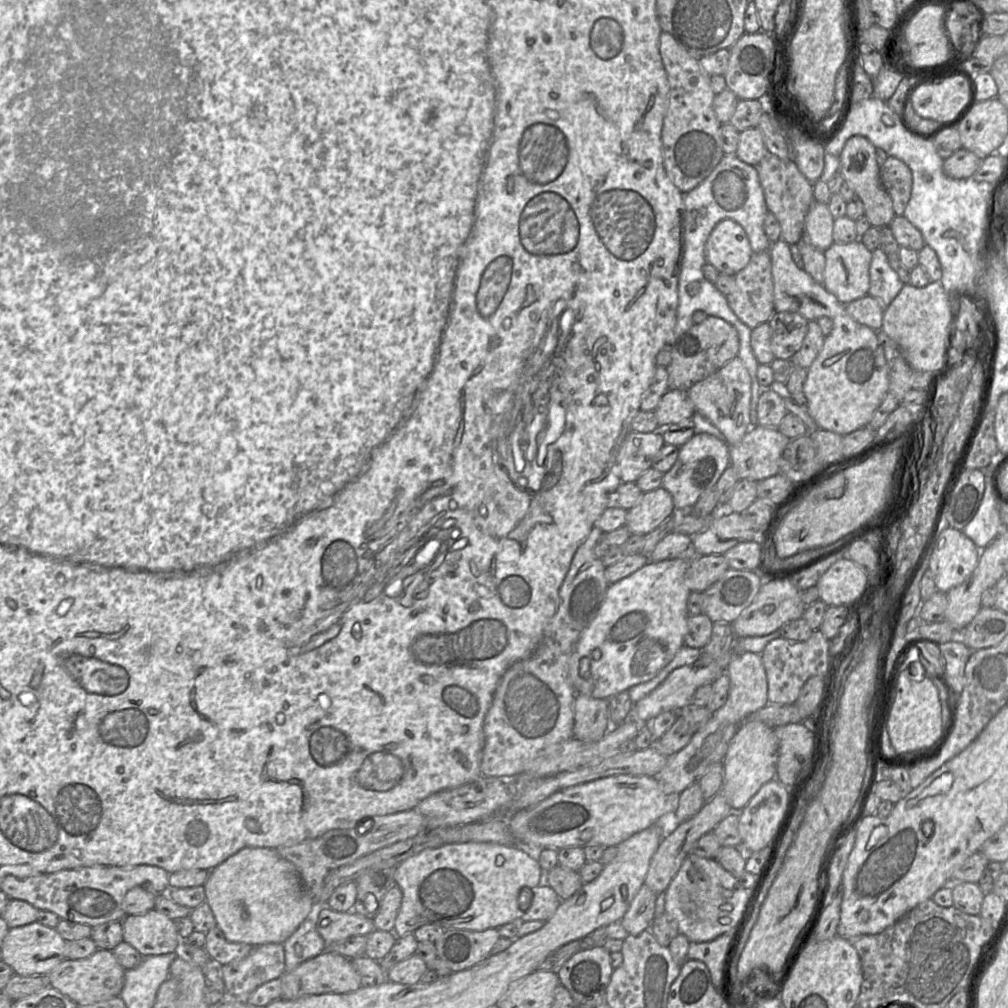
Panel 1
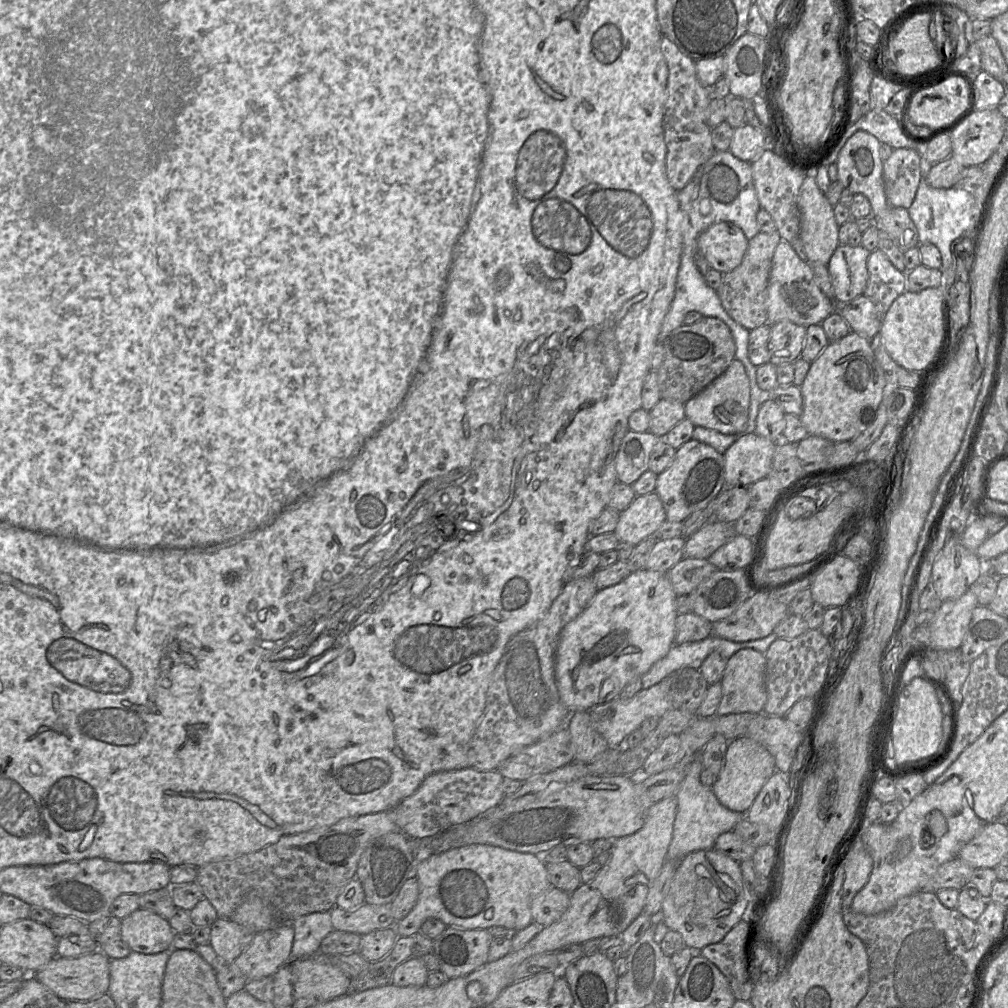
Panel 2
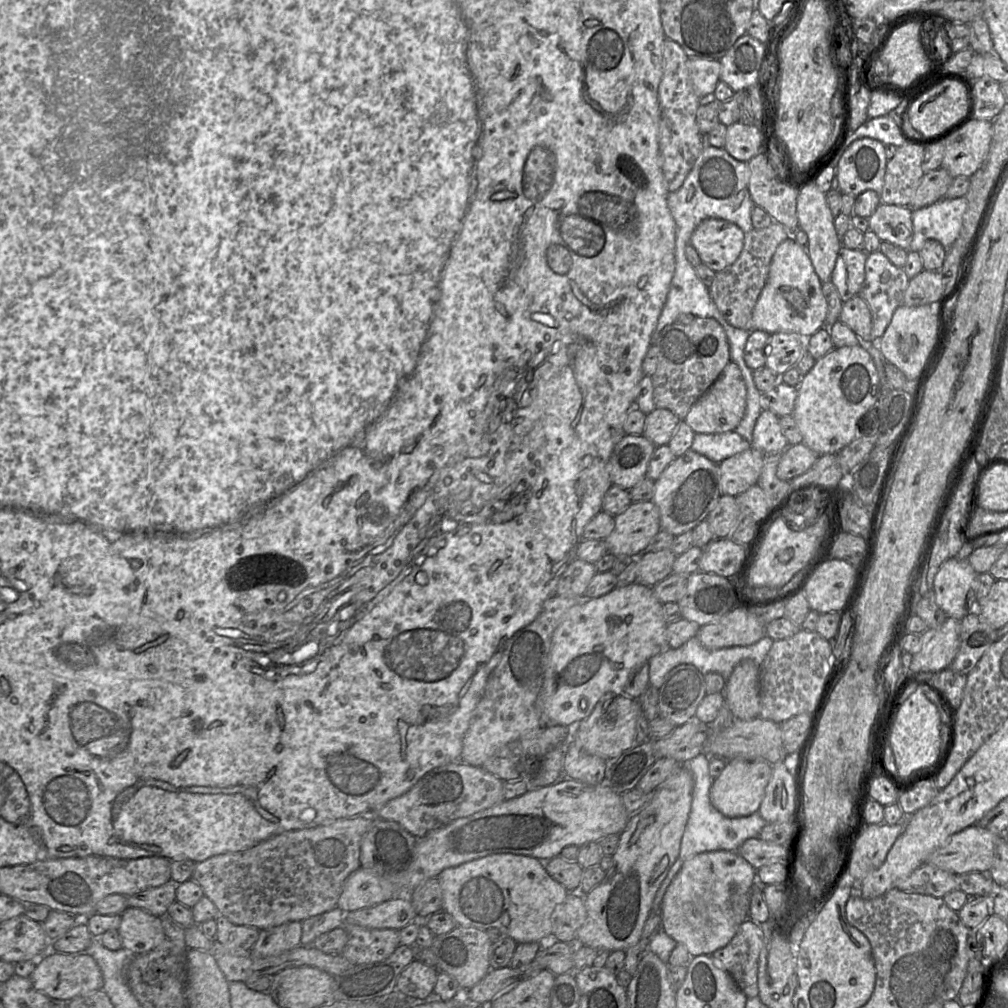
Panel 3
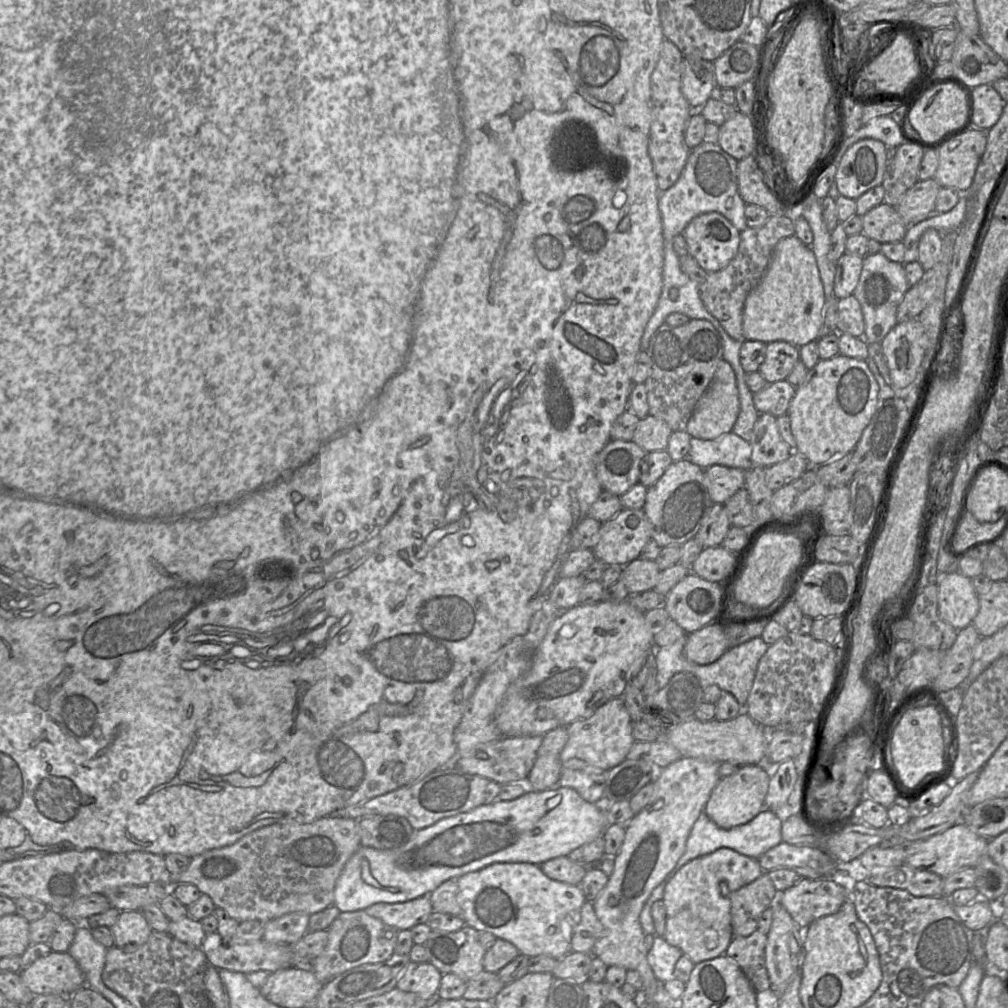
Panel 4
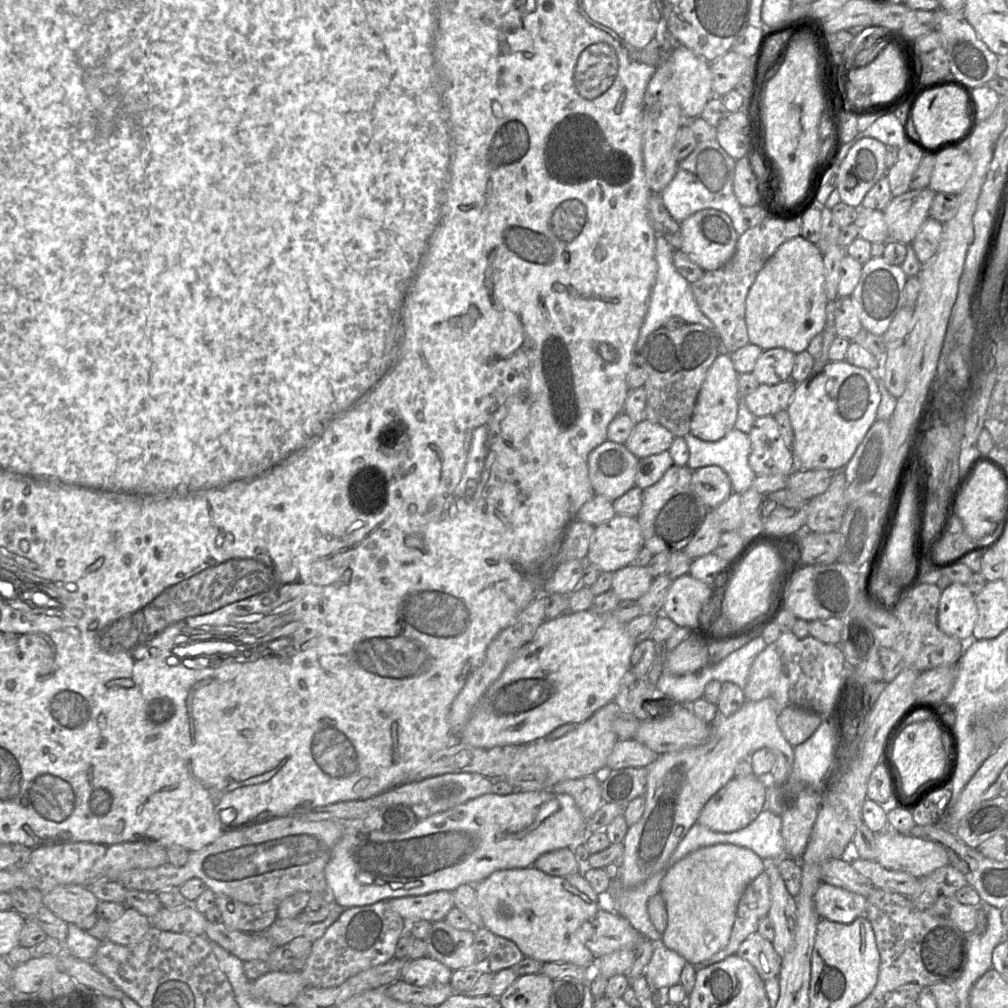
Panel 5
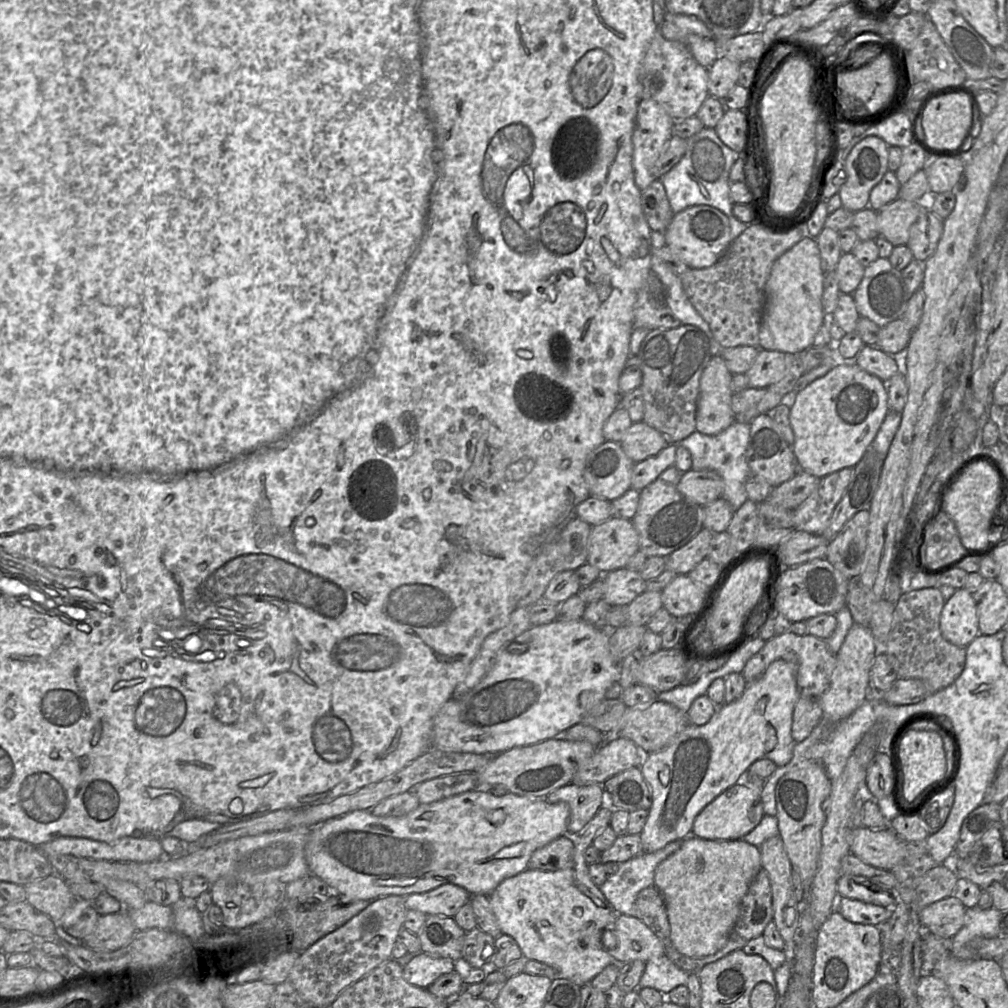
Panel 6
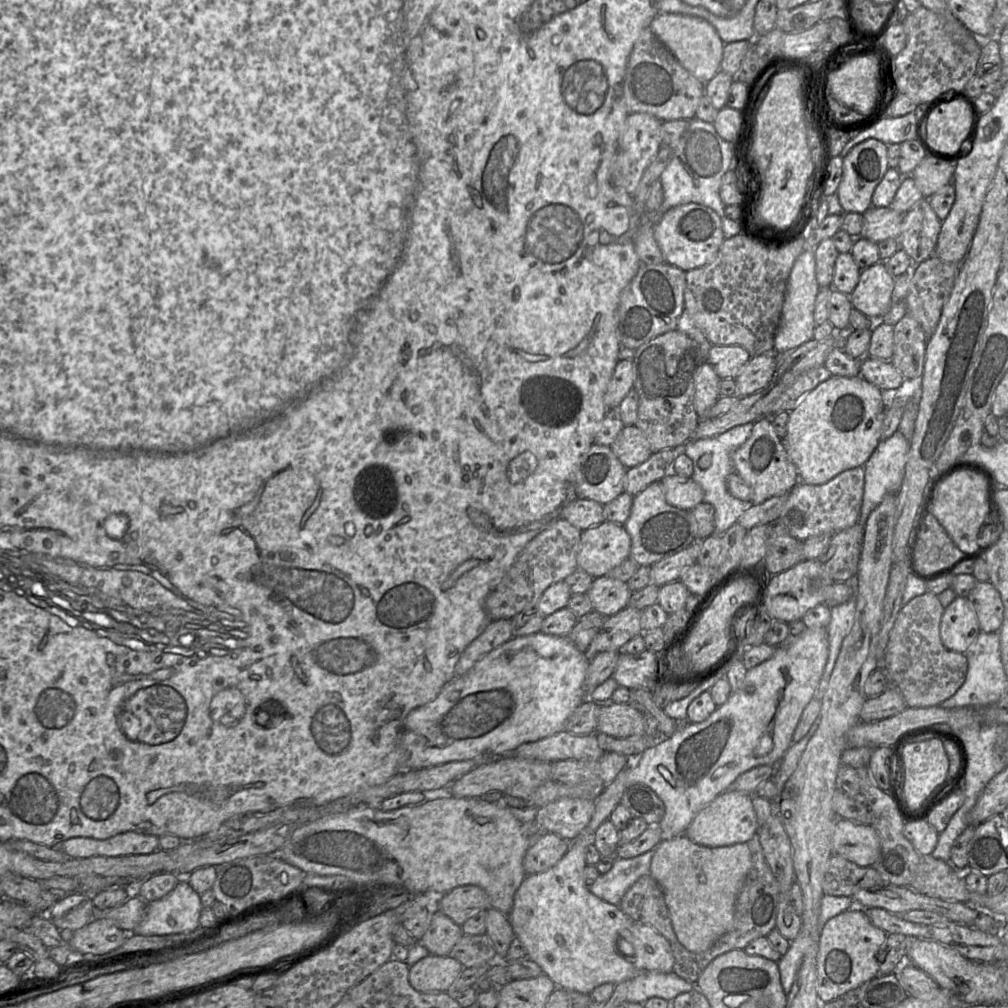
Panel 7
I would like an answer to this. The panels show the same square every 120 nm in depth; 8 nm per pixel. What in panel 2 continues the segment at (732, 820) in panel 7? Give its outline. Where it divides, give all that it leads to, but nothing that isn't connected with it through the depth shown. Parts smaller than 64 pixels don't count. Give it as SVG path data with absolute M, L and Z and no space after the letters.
M745 735L729 741L724 765L711 786L719 802L727 809L747 813L760 790L776 771L775 760L768 749Z

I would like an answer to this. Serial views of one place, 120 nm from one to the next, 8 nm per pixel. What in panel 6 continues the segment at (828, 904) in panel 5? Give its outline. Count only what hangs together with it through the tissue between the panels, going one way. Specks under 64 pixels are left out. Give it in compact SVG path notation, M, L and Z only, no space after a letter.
M840 897L833 901L833 911L838 911L846 920L852 923L877 926L887 921L891 915L891 908L865 903L863 901Z

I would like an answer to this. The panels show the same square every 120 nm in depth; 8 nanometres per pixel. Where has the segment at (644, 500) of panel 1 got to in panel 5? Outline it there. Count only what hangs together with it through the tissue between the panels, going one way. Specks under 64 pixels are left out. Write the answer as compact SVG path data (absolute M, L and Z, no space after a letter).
M615 515L594 528L586 557L587 564L596 566L601 572L616 572L631 564L644 546L641 527L636 517Z

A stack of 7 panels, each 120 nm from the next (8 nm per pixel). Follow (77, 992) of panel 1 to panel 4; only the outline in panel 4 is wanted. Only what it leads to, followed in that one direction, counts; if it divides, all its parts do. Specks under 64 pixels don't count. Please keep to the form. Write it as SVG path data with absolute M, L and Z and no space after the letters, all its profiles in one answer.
M51 951L19 974L34 995L73 994L86 985L82 970L68 952Z

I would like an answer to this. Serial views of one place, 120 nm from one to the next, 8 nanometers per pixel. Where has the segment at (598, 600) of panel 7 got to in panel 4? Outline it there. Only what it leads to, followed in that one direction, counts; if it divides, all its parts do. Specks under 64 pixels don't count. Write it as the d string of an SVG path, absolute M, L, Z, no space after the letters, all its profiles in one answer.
M637 558L623 567L621 580L630 596L652 590L659 580L660 573L655 560Z

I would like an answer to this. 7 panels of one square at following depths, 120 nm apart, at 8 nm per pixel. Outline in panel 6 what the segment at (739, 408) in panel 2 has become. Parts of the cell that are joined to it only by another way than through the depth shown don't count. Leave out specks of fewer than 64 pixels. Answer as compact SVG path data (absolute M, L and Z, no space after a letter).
M720 355L713 356L700 378L696 410L696 431L717 435L735 421L732 410L731 381L733 374Z

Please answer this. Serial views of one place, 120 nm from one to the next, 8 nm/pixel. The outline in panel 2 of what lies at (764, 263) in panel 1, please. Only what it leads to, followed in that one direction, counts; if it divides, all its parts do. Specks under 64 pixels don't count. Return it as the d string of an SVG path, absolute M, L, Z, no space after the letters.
M777 230L773 232L760 231L753 238L749 239L748 248L741 264L732 271L722 273L721 284L715 290L728 315L747 330L751 331L767 323L769 274L774 251L780 241L781 237Z

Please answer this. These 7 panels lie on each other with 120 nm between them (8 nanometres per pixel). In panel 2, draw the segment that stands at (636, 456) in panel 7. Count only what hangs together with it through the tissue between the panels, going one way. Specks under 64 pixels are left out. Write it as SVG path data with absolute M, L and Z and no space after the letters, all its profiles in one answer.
M660 399L649 414L649 432L660 439L664 439L674 426L686 418L684 404L668 399Z

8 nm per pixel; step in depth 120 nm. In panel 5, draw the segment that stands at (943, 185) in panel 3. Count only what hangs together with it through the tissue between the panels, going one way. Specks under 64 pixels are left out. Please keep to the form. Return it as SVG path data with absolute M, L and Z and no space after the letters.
M929 187L909 190L892 197L883 210L889 240L911 244L922 224L929 217L929 209L935 192Z

